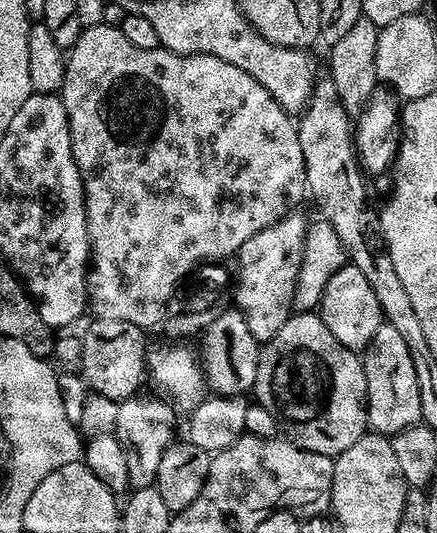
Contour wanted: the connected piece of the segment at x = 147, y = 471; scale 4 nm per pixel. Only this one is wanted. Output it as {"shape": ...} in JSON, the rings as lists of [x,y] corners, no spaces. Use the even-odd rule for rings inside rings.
{"shape":[[[138,394],[119,403],[119,415],[115,417],[113,435],[119,438],[123,454],[127,454],[127,478],[130,489],[152,488],[159,474],[159,461],[174,443],[173,423],[179,419],[172,404],[160,395],[145,396]]]}

